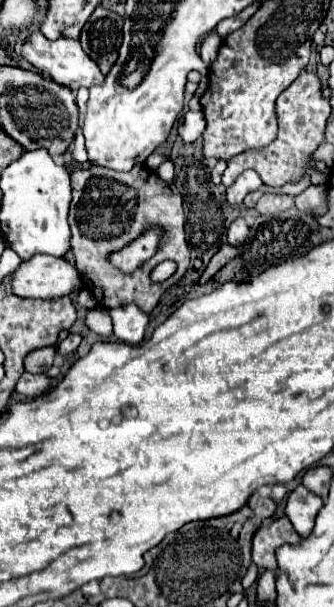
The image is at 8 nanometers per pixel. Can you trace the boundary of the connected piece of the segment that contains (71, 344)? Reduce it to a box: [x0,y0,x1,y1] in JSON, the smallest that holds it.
[60,334,82,354]

